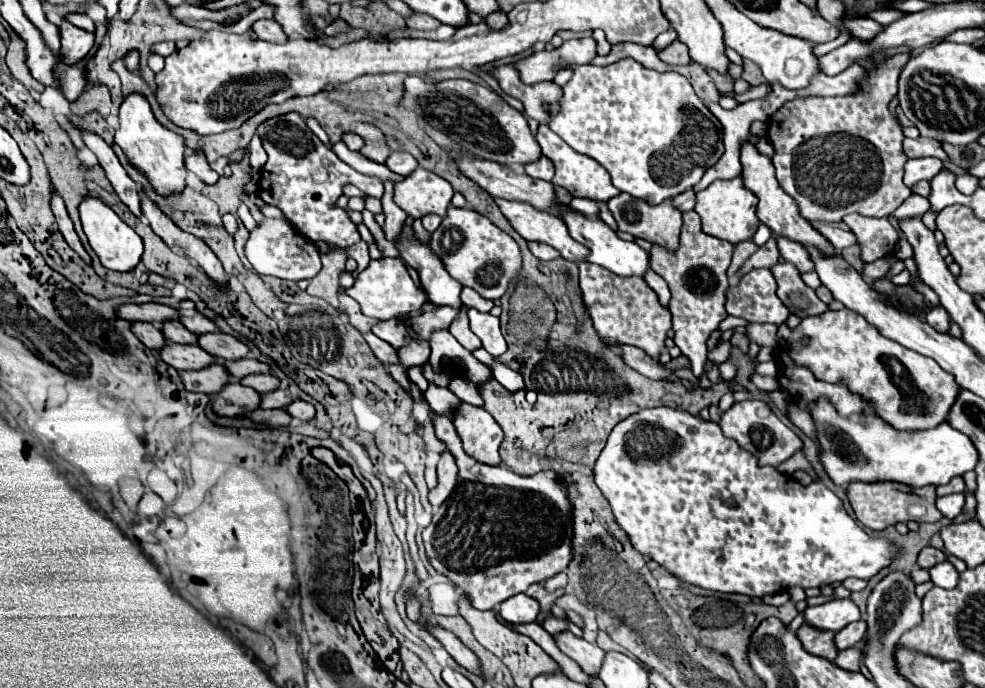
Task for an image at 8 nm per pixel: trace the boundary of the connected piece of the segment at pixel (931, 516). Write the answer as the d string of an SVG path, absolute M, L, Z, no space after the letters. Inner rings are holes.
M855 481L847 487L847 493L849 493L849 501L851 501L851 507L857 515L857 519L869 527L869 529L875 529L875 531L881 531L889 525L895 525L899 521L907 523L907 521L939 521L943 519L941 511L937 511L935 507L935 487L937 485L925 485L927 487L927 495L917 495L915 491L901 491L901 489L895 489L895 487L907 487L903 483L893 483L893 481L877 481L877 483L861 483L861 481ZM913 505L919 505L919 507L925 507L925 513L923 515L911 515L909 509Z

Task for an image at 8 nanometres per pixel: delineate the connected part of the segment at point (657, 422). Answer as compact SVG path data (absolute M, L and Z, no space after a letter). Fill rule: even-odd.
M653 407L653 409L637 411L637 413L621 419L613 427L605 449L597 457L597 463L595 463L595 483L601 489L601 493L605 495L605 499L609 501L615 521L627 533L627 537L629 537L629 541L631 541L635 551L639 551L641 555L657 561L661 567L665 567L677 579L681 579L685 583L691 583L691 585L697 585L697 587L703 587L703 589L711 589L711 591L743 593L743 595L749 595L749 597L765 597L765 595L773 595L773 593L779 593L779 591L787 591L791 587L807 589L807 587L835 585L835 583L839 583L839 581L843 581L847 577L869 579L881 567L889 565L889 561L897 553L897 549L893 549L887 539L869 537L857 525L857 521L853 521L847 515L847 511L843 507L843 501L833 491L829 491L823 483L811 483L811 485L805 487L797 479L793 479L791 475L787 477L785 473L777 471L775 467L769 467L769 465L761 467L757 463L755 455L745 453L733 439L723 435L719 423L705 421L705 419L701 419L697 415L687 413L685 409Z

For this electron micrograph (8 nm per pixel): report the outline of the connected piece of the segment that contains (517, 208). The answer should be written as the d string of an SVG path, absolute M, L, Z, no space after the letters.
M495 199L495 203L523 239L547 243L555 247L563 259L573 263L583 263L587 259L589 249L569 235L569 229L561 219L553 217L551 213L537 211L527 203L507 199Z

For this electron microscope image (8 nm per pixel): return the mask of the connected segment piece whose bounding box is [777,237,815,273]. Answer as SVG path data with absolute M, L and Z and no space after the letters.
M777 237L777 245L779 245L779 251L781 251L781 257L789 263L793 263L801 273L807 273L807 271L813 271L813 259L811 255L807 253L807 249L795 241L789 241L785 237Z

